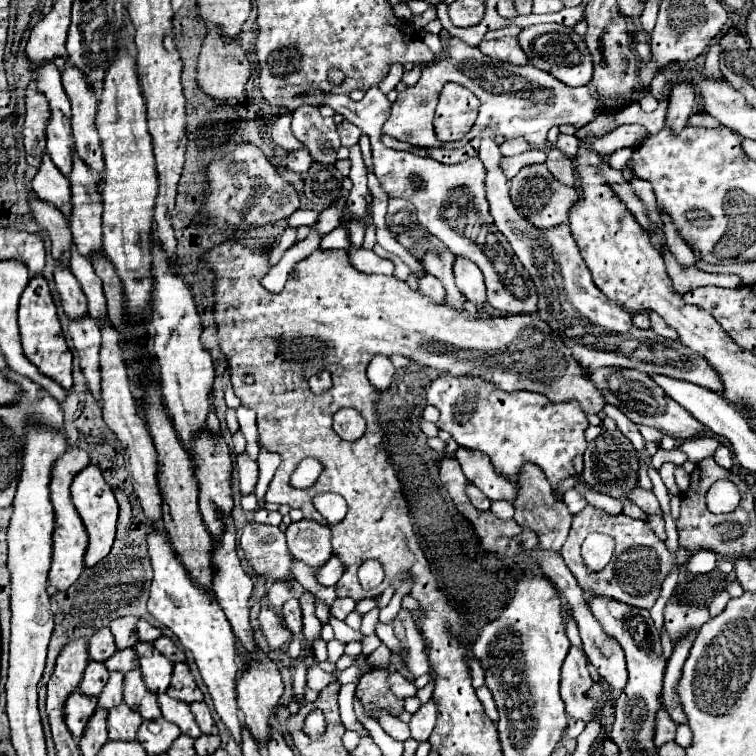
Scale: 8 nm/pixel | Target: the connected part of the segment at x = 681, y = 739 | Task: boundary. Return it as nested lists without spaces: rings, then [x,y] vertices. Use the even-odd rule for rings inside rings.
[[[678,724],[676,728],[676,738],[674,738],[680,746],[690,746],[690,740],[692,740],[692,732],[690,732],[690,726],[688,724]]]

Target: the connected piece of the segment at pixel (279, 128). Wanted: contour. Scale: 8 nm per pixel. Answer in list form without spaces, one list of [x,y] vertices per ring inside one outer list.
[[[290,112],[280,114],[280,118],[274,122],[271,130],[272,140],[287,152],[291,152],[302,147],[302,143],[294,136],[290,130]]]

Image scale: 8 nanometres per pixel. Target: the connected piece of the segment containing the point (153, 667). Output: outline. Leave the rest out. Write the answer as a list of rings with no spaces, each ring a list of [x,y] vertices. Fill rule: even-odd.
[[[136,644],[136,654],[140,658],[140,672],[146,688],[154,694],[162,694],[170,686],[172,662],[168,662],[152,644]]]

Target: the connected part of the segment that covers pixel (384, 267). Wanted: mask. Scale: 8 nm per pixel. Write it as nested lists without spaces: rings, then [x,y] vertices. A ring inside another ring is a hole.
[[[352,246],[348,248],[350,252],[350,262],[366,274],[384,274],[384,276],[392,276],[394,272],[394,264],[392,260],[382,260],[378,254],[374,252],[364,252],[364,250],[354,250]]]

